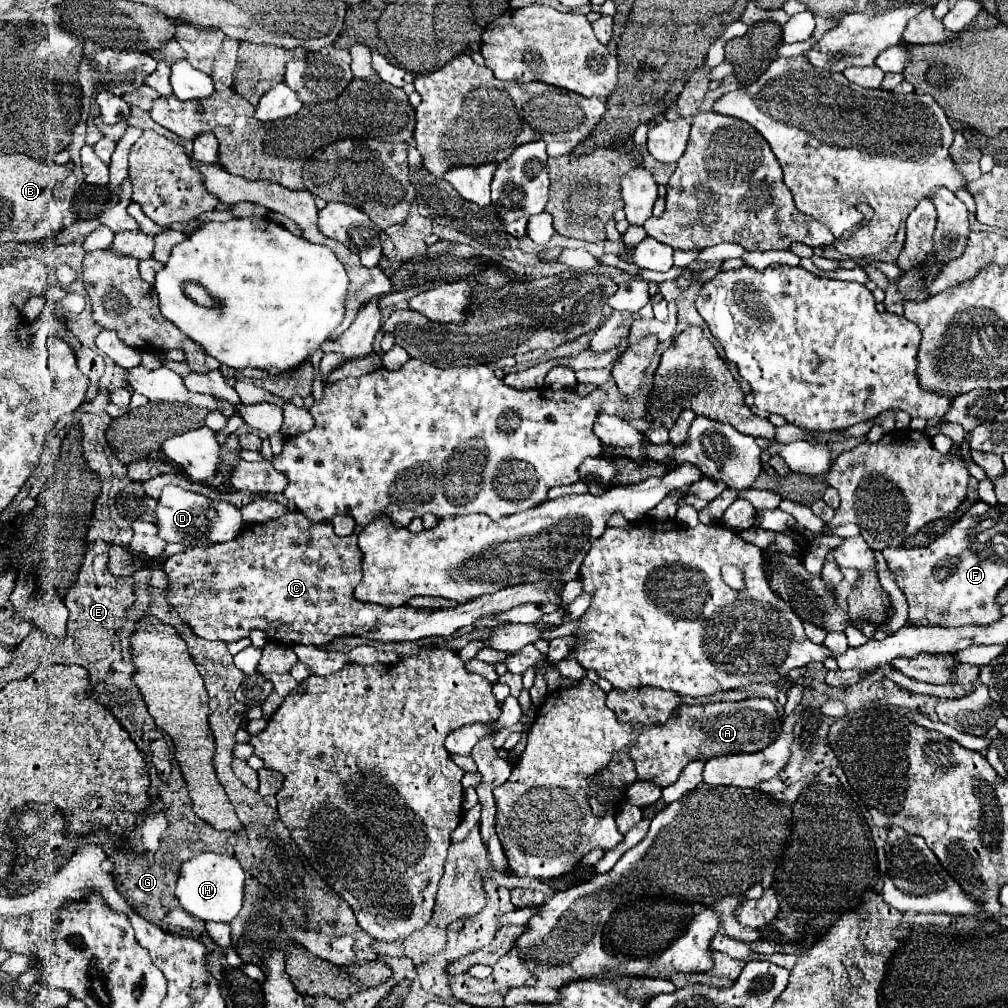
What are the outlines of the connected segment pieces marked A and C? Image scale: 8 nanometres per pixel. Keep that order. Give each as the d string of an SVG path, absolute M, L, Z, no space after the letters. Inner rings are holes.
M581 678L571 688L551 692L537 710L523 756L513 766L509 780L493 792L497 836L511 872L519 878L535 880L561 878L575 870L581 858L593 848L611 850L623 840L623 834L615 826L615 806L623 800L625 786L603 786L595 780L611 764L615 752L627 748L641 780L669 786L693 760L767 748L775 742L779 726L781 718L773 702L765 698L703 706L681 704L665 724L631 726L617 720L615 712L605 704L605 692L589 678ZM589 798L603 800L607 812L595 816Z
M289 512L277 520L269 520L263 524L247 526L235 540L215 544L209 548L187 548L179 554L169 556L163 562L163 570L167 572L171 586L165 590L167 600L177 608L183 622L191 626L191 630L207 640L223 640L235 642L249 636L249 630L259 628L267 634L269 640L281 644L313 644L327 646L335 638L341 636L363 636L375 638L381 642L415 642L427 636L451 636L455 630L475 624L483 616L493 616L499 612L507 612L521 604L545 604L557 598L557 590L551 586L553 582L533 582L533 584L515 584L507 586L491 596L479 596L465 604L445 610L431 608L383 608L377 604L367 604L355 600L355 587L363 576L363 552L359 552L357 534L351 536L335 536L335 530L329 522L311 524L307 516L301 512Z

